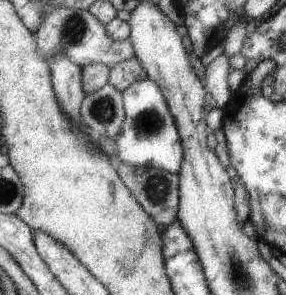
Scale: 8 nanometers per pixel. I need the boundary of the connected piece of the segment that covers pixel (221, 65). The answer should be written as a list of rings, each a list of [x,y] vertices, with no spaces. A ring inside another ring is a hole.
[[[225,54],[219,55],[206,66],[206,77],[202,81],[204,90],[211,93],[217,107],[222,110],[232,96],[227,84],[227,76],[231,71],[230,59]]]

